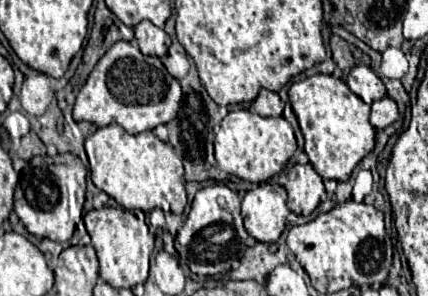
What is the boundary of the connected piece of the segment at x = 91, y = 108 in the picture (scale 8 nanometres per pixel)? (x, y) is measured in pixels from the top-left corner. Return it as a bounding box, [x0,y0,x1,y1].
[73,41,181,135]

